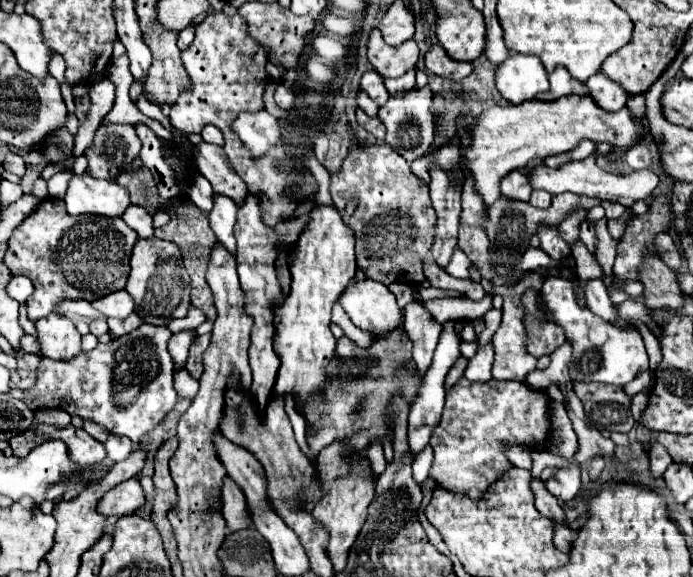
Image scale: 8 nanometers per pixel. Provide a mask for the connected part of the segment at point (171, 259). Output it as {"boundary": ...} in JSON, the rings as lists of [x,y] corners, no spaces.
{"boundary":[[[160,238],[138,240],[130,258],[130,276],[126,290],[136,302],[136,312],[148,324],[166,324],[170,318],[184,318],[190,308],[190,276],[180,258],[180,248],[174,242]]]}

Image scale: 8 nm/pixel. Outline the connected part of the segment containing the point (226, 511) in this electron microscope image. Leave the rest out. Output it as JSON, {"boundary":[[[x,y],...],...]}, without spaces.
{"boundary":[[[224,480],[224,490],[222,490],[222,514],[226,520],[226,526],[230,532],[240,532],[252,526],[250,516],[246,514],[246,498],[240,490],[240,486],[232,480]]]}

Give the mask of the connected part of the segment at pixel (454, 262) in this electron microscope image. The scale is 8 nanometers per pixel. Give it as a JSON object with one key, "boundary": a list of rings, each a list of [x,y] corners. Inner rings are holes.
{"boundary":[[[454,250],[452,260],[450,260],[450,264],[448,264],[444,270],[446,270],[450,276],[454,276],[454,278],[468,280],[468,278],[470,278],[470,276],[468,276],[468,266],[470,266],[468,256],[466,256],[462,250]]]}

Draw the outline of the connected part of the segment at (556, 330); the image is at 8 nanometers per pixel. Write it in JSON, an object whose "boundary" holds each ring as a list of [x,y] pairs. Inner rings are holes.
{"boundary":[[[526,290],[522,296],[524,326],[526,326],[526,348],[534,358],[552,354],[564,342],[564,328],[546,318],[540,294]]]}

